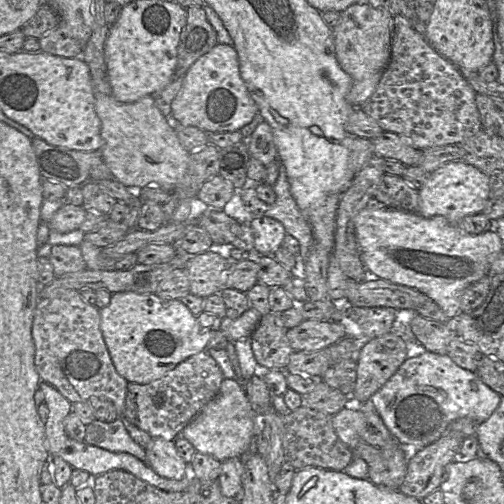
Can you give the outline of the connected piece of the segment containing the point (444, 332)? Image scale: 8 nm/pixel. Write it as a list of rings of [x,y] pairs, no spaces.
[[[415,315],[409,325],[417,341],[426,351],[440,355],[447,355],[450,342],[457,337],[451,327],[451,321],[440,323]]]

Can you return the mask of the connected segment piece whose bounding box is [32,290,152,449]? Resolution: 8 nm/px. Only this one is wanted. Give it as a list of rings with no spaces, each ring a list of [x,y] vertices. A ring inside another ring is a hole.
[[[68,290],[49,298],[40,297],[32,324],[35,368],[43,382],[56,388],[71,403],[88,402],[91,396],[110,400],[129,435],[145,449],[151,442],[152,437],[125,416],[125,397],[128,382],[117,373],[111,361],[100,330],[99,310],[96,306],[86,303],[77,290]]]

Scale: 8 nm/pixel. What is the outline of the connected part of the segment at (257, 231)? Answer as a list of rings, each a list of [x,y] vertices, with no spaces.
[[[267,216],[256,217],[250,222],[250,227],[257,254],[273,256],[282,246],[286,232],[278,220]]]

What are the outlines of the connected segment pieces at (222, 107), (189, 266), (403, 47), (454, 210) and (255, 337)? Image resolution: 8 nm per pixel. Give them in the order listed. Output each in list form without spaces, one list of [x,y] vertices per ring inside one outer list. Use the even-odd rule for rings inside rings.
[[[218,43],[198,58],[185,74],[183,84],[171,103],[171,115],[184,126],[195,126],[206,133],[239,131],[258,113],[239,71],[239,58],[233,46]]]
[[[205,251],[196,256],[190,257],[185,263],[185,271],[190,283],[190,293],[205,298],[215,293],[221,293],[226,281],[226,271],[230,266],[230,262],[238,262],[236,260],[227,260],[217,253]]]
[[[401,14],[393,16],[391,58],[372,96],[361,107],[385,132],[403,137],[420,150],[431,147],[463,144],[481,129],[480,116],[475,103],[476,92],[471,88],[460,70],[441,56]]]
[[[454,161],[428,175],[424,186],[419,189],[416,213],[425,218],[443,216],[450,223],[457,224],[466,216],[482,213],[489,199],[488,176],[464,161]]]
[[[270,312],[261,317],[250,337],[251,349],[261,370],[285,371],[294,352],[287,331],[279,313]]]

